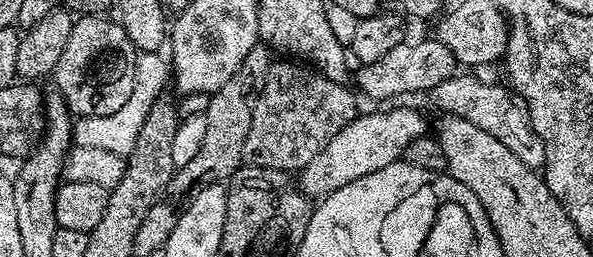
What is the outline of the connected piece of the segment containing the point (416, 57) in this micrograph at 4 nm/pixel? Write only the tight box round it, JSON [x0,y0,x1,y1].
[357,39,456,101]

